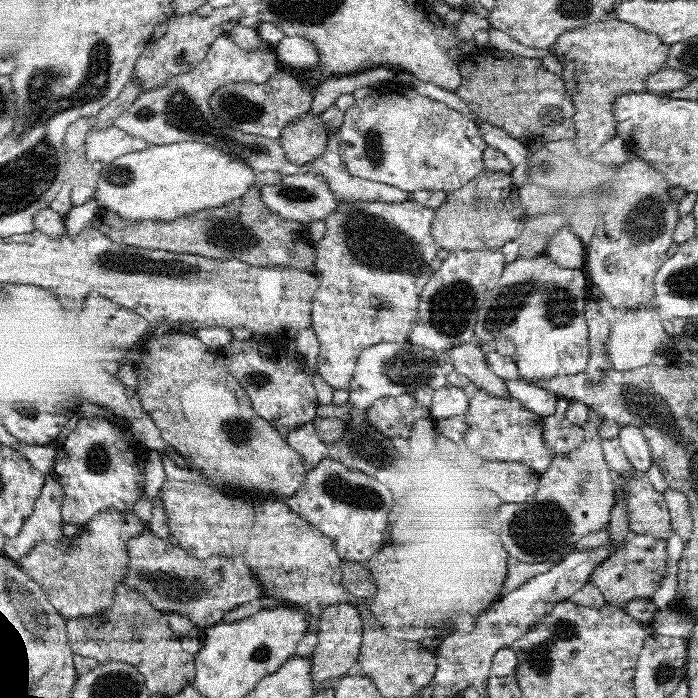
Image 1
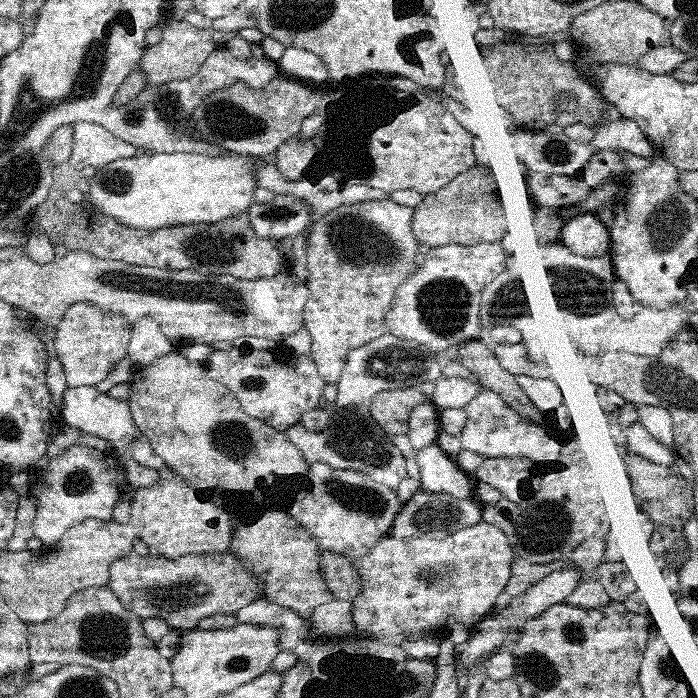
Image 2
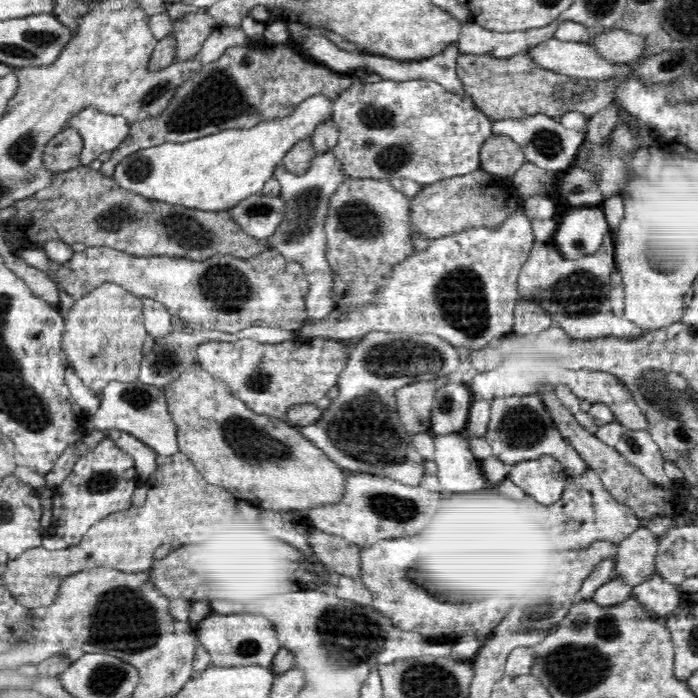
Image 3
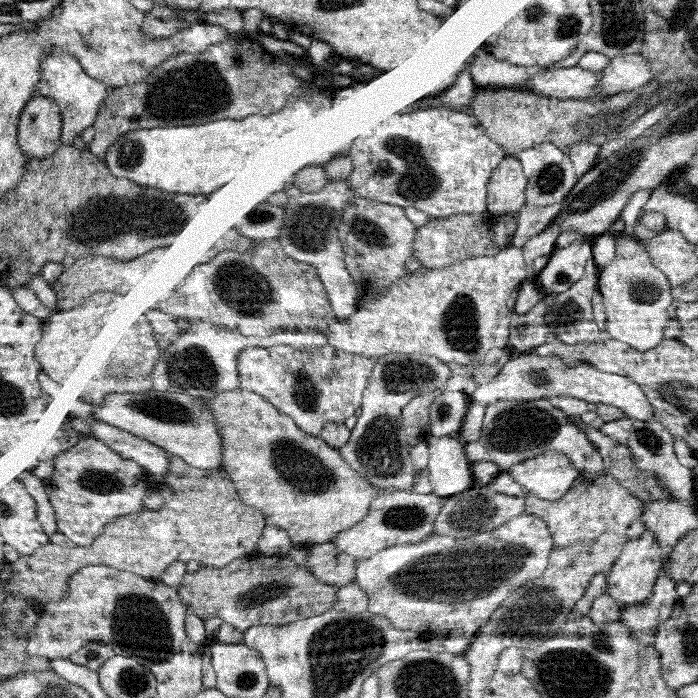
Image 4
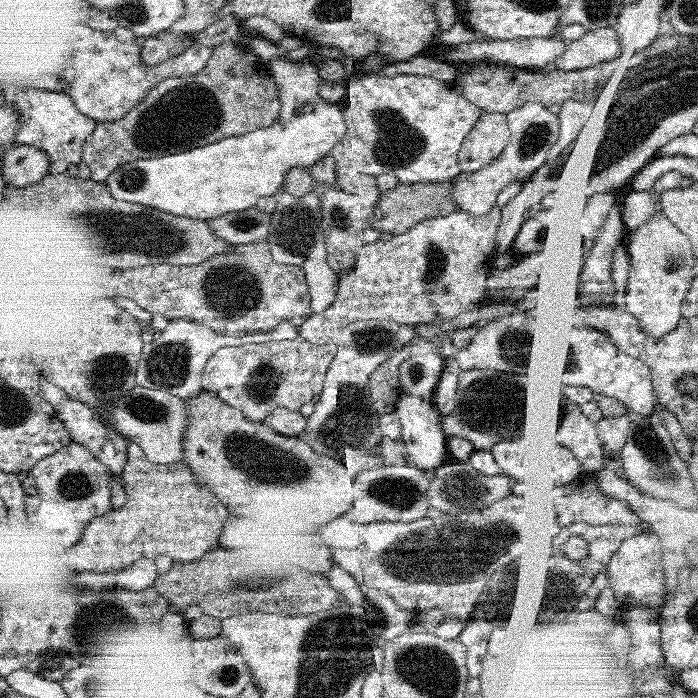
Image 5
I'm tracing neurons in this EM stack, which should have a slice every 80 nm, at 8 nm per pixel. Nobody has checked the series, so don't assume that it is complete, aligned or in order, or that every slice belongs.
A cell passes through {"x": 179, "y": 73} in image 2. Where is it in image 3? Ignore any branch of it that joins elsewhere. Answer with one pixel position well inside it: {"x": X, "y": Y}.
{"x": 378, "y": 5}

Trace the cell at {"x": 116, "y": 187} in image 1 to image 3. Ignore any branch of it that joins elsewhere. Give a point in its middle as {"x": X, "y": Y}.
{"x": 215, "y": 173}

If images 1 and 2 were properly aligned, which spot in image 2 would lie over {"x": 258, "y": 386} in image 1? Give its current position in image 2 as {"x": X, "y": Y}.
{"x": 248, "y": 391}

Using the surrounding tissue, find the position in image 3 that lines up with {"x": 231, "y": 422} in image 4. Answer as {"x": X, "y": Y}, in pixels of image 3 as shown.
{"x": 191, "y": 408}

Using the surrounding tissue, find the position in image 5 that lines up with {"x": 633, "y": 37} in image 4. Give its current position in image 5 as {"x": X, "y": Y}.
{"x": 614, "y": 11}

